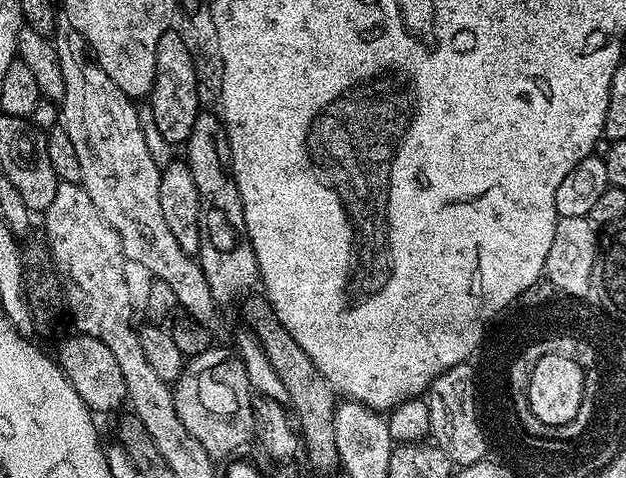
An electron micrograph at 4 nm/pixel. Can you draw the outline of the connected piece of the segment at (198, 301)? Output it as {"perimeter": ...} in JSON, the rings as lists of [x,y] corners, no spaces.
{"perimeter":[[[68,39],[55,40],[56,52],[62,61],[62,73],[66,81],[66,93],[59,104],[59,126],[70,133],[70,142],[74,144],[74,153],[78,153],[78,165],[82,165],[80,183],[86,189],[90,201],[102,213],[104,220],[116,230],[122,241],[125,260],[129,264],[137,263],[144,271],[149,271],[152,279],[161,279],[170,285],[174,292],[177,308],[188,315],[198,325],[202,325],[212,334],[213,340],[224,341],[228,335],[228,327],[220,320],[221,312],[214,301],[214,293],[210,293],[210,281],[206,281],[206,273],[202,273],[199,262],[193,256],[187,255],[178,245],[174,233],[166,226],[166,217],[162,217],[162,200],[158,197],[158,185],[162,168],[151,160],[150,152],[146,149],[145,138],[139,127],[139,113],[136,109],[128,112],[130,100],[127,95],[106,77],[106,73],[95,66],[80,67],[80,59]]]}

